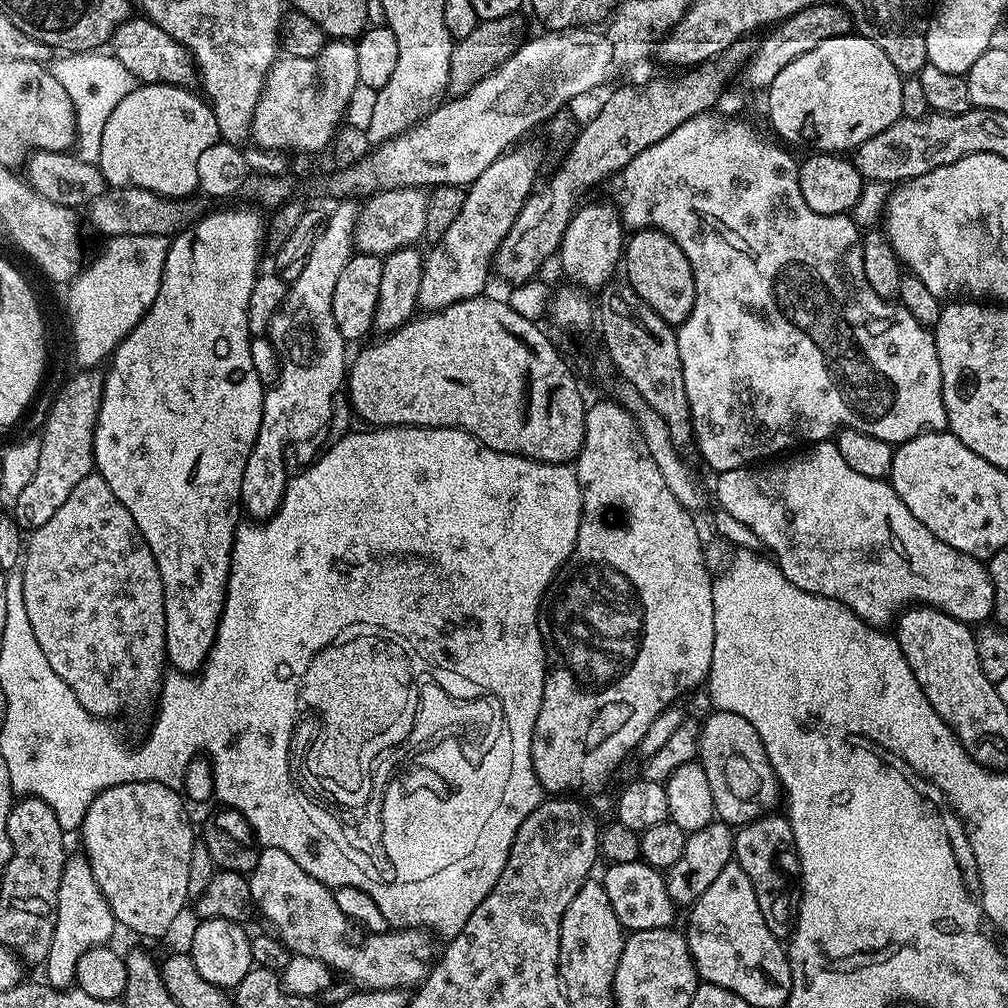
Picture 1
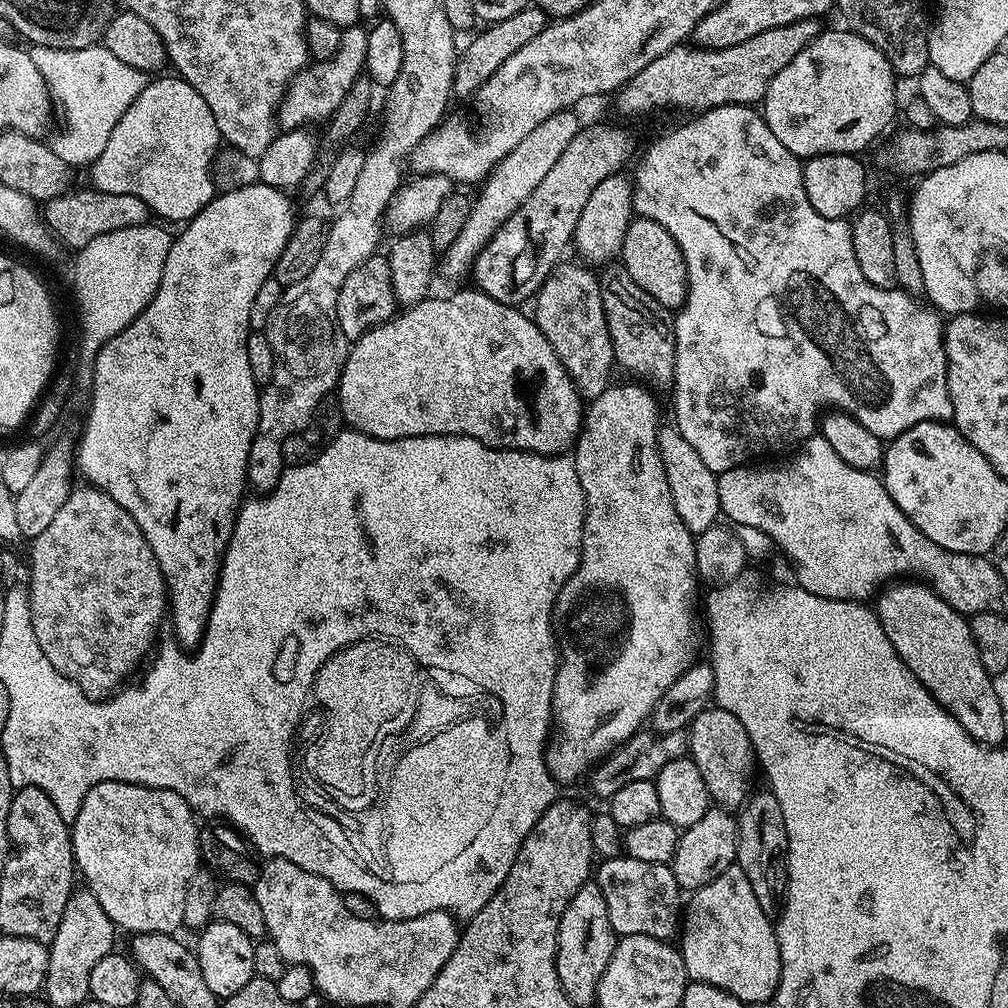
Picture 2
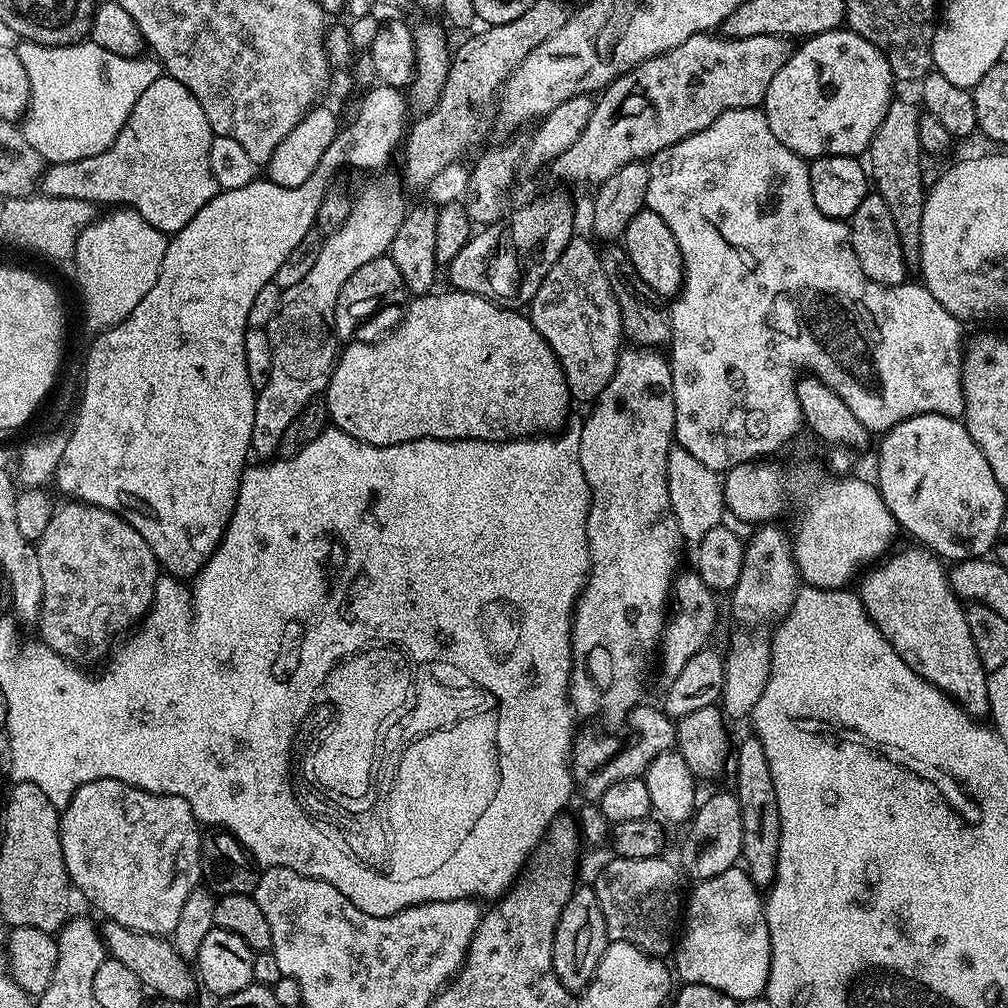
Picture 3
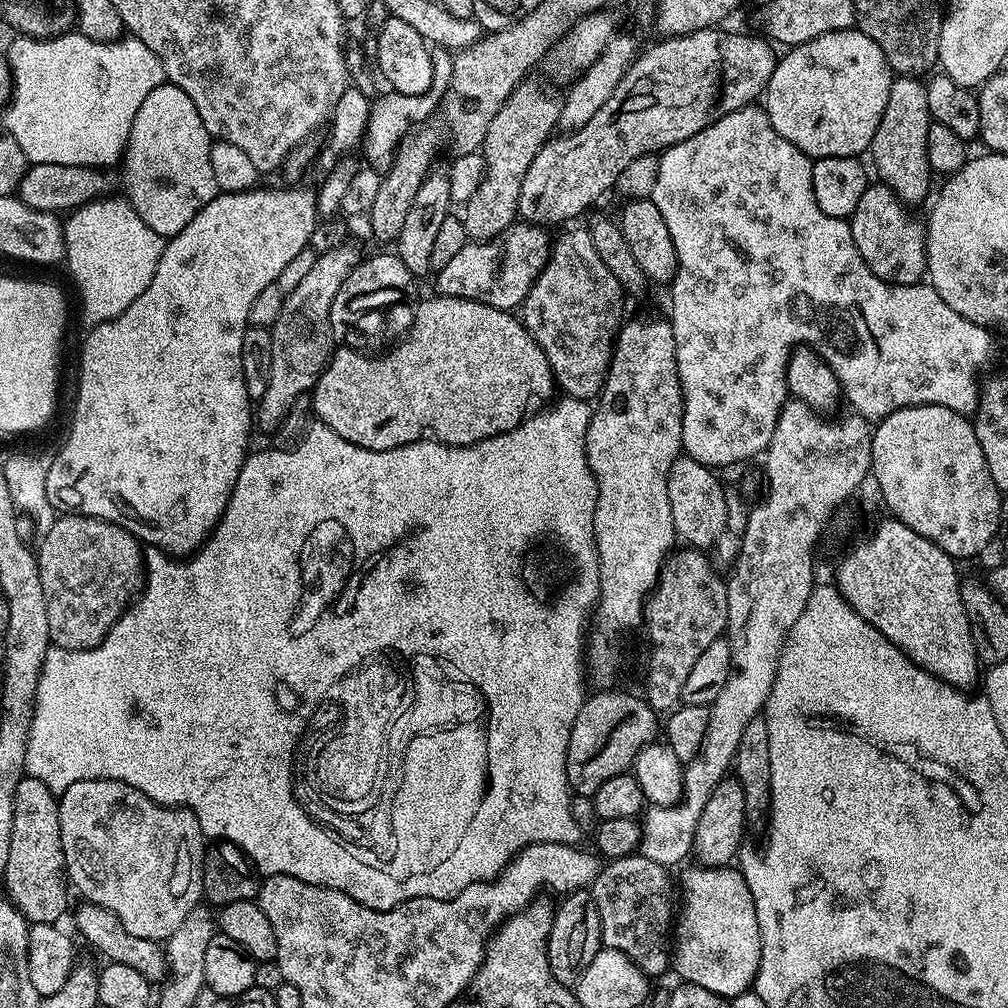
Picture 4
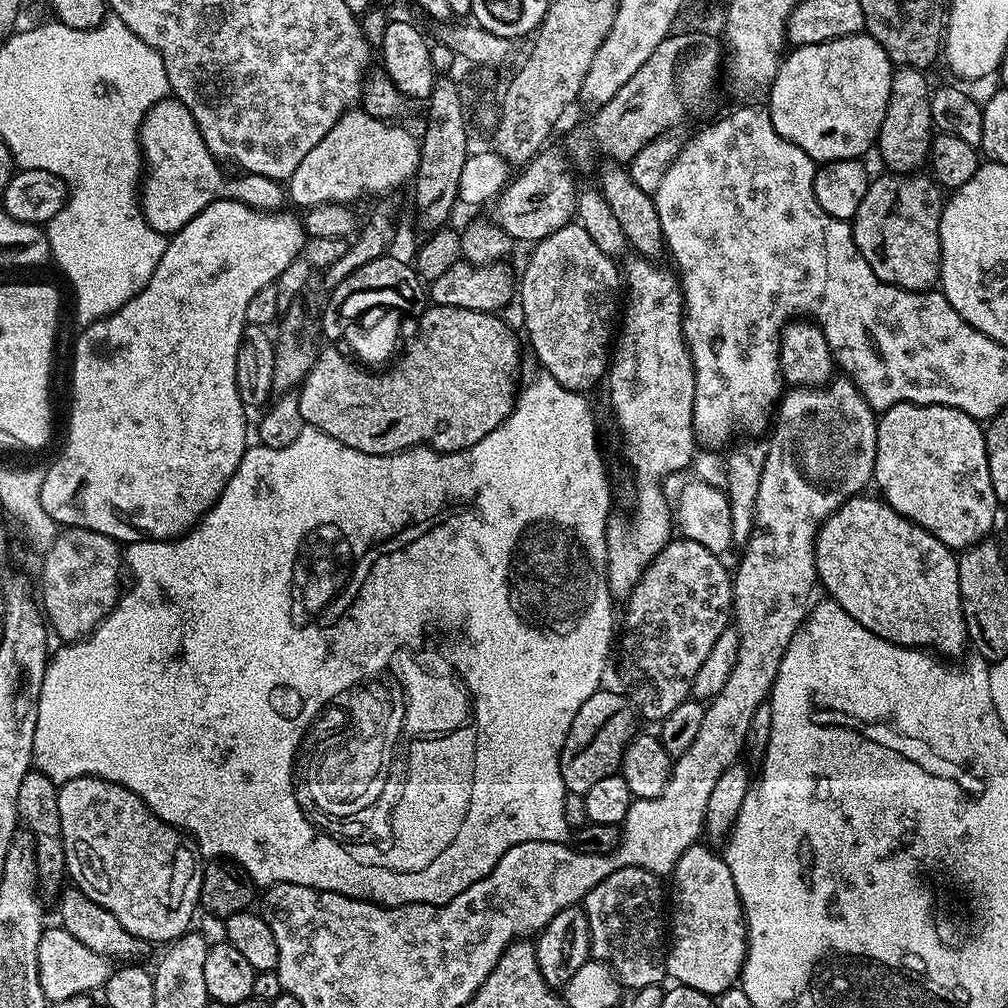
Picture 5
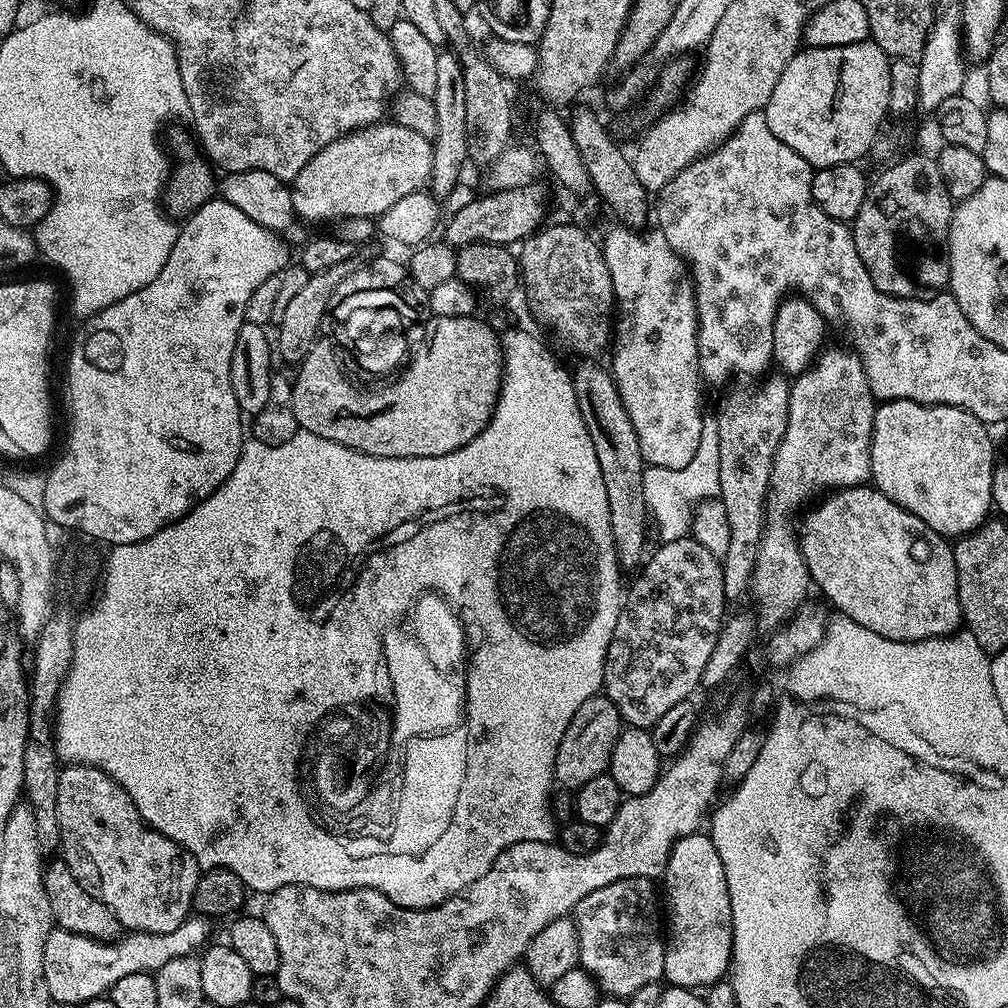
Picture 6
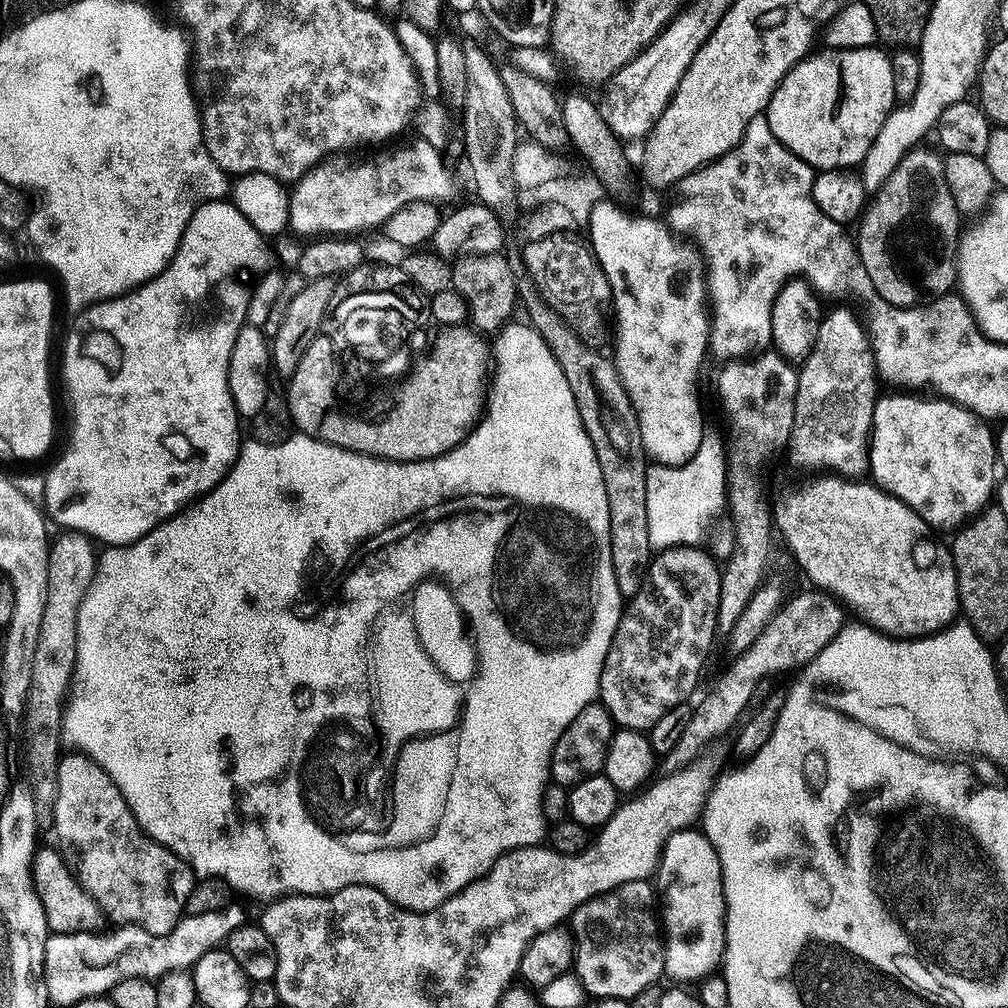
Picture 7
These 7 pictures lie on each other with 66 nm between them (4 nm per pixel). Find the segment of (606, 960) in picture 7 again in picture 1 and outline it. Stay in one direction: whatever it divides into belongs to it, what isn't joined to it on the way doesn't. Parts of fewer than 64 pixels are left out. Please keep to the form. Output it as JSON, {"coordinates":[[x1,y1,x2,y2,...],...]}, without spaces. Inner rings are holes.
{"coordinates":[[637,858,632,862,622,862,621,864,609,863,608,869,602,875,602,883,606,890,606,898,610,898,610,906,614,906,614,914,618,916,618,922,628,932,638,930,658,930,659,928,673,927,678,906,670,898,670,890,665,873,658,868,651,868,643,860]]}

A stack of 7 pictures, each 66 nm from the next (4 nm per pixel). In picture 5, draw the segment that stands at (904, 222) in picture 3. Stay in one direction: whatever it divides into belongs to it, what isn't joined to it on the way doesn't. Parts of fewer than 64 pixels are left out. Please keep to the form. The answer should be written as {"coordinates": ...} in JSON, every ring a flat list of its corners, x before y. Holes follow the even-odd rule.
{"coordinates":[[897,67,890,82,890,102,886,106,886,118,882,118,878,149,889,173,912,174,925,167,928,148,932,144,934,125,930,106,933,89,928,88,928,80,918,68]]}

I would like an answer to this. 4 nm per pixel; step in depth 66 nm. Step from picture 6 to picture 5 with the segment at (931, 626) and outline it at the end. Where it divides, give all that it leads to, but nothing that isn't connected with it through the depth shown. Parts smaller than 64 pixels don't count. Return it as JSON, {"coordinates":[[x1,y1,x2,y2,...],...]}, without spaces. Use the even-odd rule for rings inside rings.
{"coordinates":[[861,494,850,497,837,512,830,514,830,518,826,518,823,526,820,527,820,532,816,536,816,574,819,583,828,591,825,593,831,599,836,600,838,606,842,606,842,610,846,610,846,614,850,614,850,618,854,618,862,626,866,626,874,634,886,638,892,644,901,644,903,648,931,650,944,658,958,655,968,644,968,631,962,614,962,598,958,586,957,553,953,549,947,548,942,542,938,542,938,538,934,538,934,534,930,534,922,526,918,526,914,521,898,514,883,499,877,498,875,495,873,495,874,497,868,495]]}

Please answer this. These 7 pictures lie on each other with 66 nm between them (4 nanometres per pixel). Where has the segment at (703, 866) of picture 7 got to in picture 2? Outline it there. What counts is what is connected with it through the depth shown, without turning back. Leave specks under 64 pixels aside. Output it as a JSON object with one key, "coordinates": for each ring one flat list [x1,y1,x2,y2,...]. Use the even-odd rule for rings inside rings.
{"coordinates":[[740,867,727,868,718,878,691,893,678,936,680,957,692,982,718,986,746,1006,775,997,782,962,774,920,754,898,750,879]]}

